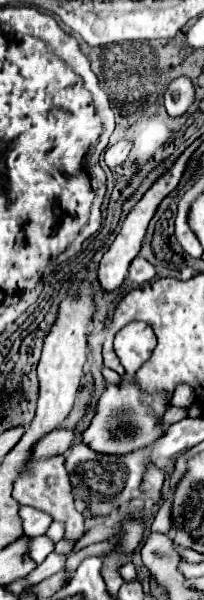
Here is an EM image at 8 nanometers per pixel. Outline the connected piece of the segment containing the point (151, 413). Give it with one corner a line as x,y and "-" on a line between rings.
124,376
120,386
106,384
106,390
98,402
96,416
88,430
82,434
84,444
102,454
128,454
132,450
152,444
158,436
164,434
166,426
158,424
158,418
166,410
168,402
162,396
152,396
142,392
132,384
132,378

